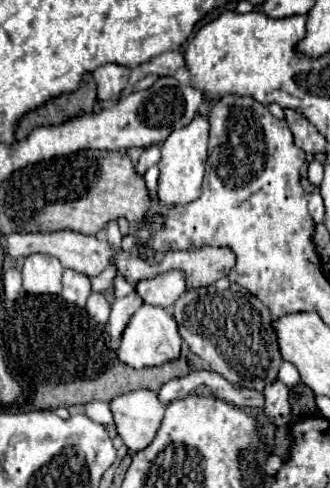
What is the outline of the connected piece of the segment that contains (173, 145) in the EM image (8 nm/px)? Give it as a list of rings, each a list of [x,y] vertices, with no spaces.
[[[198,115],[192,119],[190,125],[186,125],[184,129],[176,129],[168,135],[168,139],[162,143],[160,151],[162,157],[158,161],[160,167],[160,177],[158,177],[158,201],[166,207],[170,205],[184,205],[194,201],[196,197],[200,197],[200,189],[202,189],[202,179],[204,179],[204,165],[206,165],[206,145],[208,145],[208,119]]]

